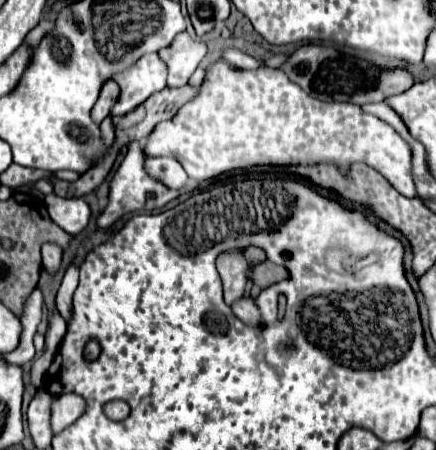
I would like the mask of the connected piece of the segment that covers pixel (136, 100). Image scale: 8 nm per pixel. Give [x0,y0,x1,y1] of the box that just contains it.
[112,53,166,116]

